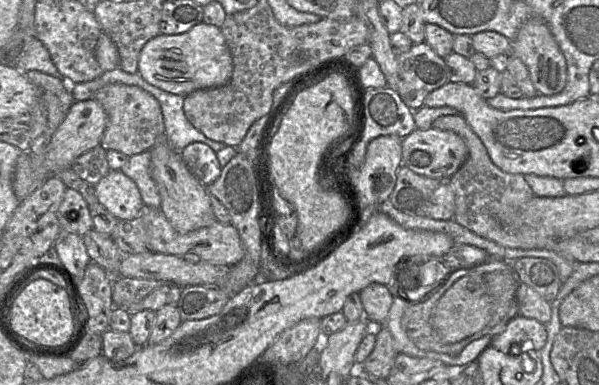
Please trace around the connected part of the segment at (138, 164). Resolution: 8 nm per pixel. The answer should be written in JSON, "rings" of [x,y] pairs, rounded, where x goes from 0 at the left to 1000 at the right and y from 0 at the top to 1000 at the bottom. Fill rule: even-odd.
{"rings":[[[245,390],[217,405],[200,444],[227,475],[242,535],[265,543],[269,517],[260,475],[250,452],[250,429],[252,400]]]}

